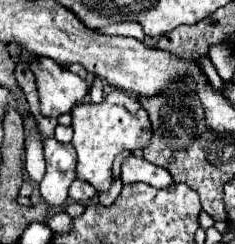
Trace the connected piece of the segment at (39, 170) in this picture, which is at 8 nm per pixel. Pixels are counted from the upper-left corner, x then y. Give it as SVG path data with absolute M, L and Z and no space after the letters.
M25 136L25 169L33 182L41 182L45 174L43 148L35 136Z

